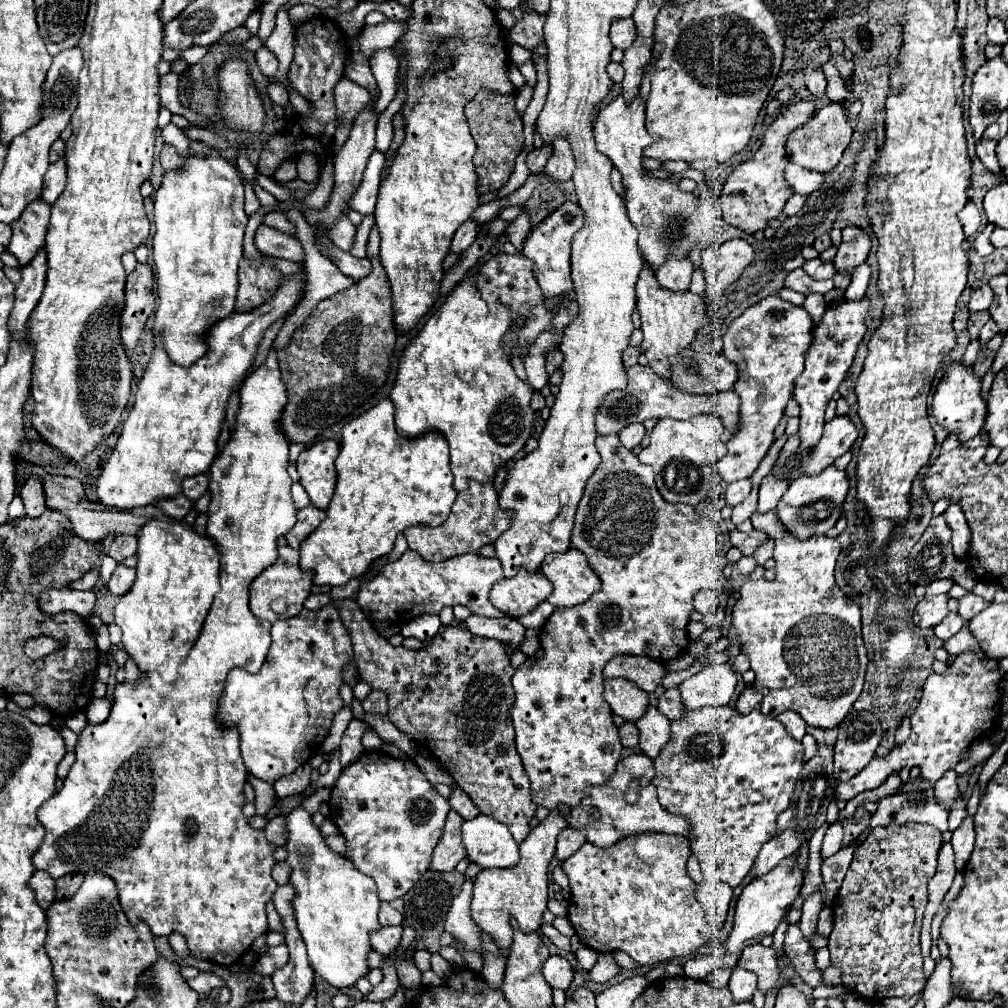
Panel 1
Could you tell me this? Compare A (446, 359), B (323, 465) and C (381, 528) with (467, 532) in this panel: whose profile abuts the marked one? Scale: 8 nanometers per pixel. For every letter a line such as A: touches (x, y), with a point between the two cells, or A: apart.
A: touches (474, 482)
B: apart
C: touches (433, 526)

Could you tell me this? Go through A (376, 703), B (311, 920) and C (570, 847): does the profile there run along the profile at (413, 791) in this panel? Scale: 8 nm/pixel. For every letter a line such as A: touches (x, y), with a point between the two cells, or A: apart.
A: apart
B: touches (363, 873)
C: apart

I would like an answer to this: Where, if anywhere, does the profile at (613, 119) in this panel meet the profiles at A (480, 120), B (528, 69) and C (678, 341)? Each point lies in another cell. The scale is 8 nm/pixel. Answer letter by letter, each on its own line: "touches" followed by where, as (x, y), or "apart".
A: apart
B: apart
C: touches (649, 266)

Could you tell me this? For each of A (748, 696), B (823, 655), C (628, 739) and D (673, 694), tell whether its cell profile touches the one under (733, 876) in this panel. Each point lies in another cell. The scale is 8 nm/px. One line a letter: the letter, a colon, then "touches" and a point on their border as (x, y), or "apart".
A: touches (746, 713)
B: touches (765, 714)
C: apart
D: touches (681, 718)

